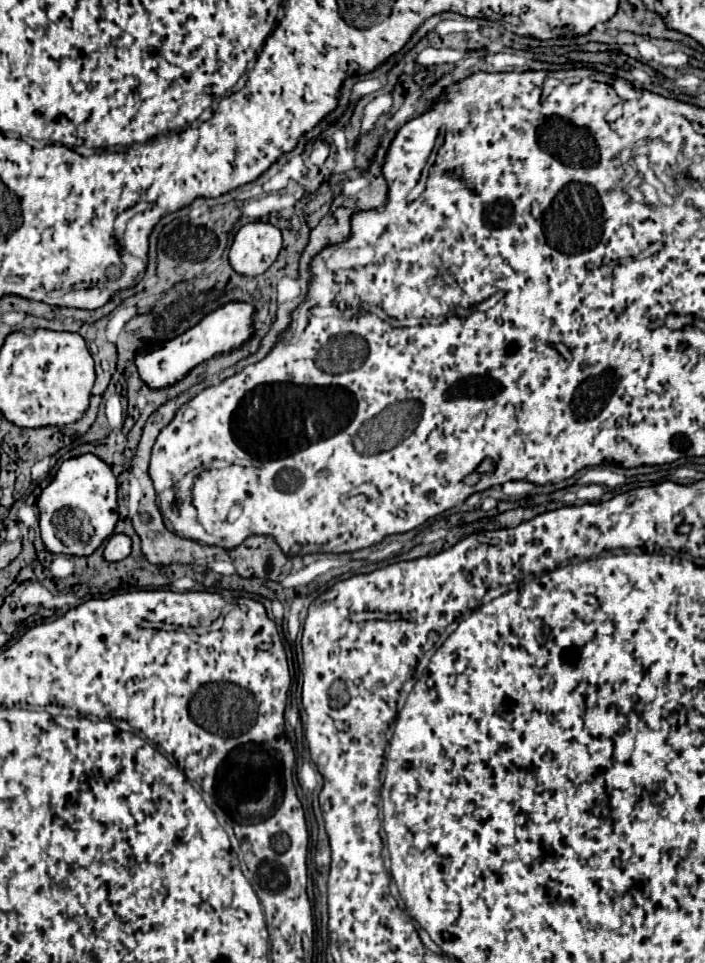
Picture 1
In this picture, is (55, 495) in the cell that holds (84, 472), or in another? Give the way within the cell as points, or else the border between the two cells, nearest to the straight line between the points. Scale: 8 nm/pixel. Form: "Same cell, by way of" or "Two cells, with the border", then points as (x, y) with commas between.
Same cell, by way of (65, 480)

